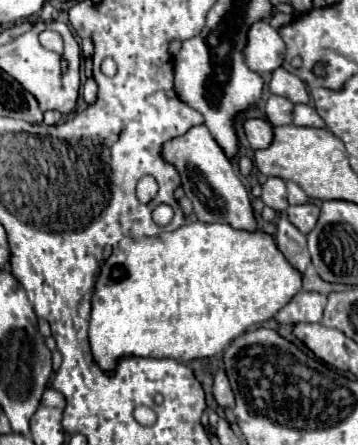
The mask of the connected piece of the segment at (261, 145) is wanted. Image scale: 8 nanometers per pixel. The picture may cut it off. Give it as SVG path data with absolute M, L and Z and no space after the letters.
M254 118L254 120L246 120L244 122L244 132L248 136L248 142L254 150L264 150L272 144L272 126L266 120Z

